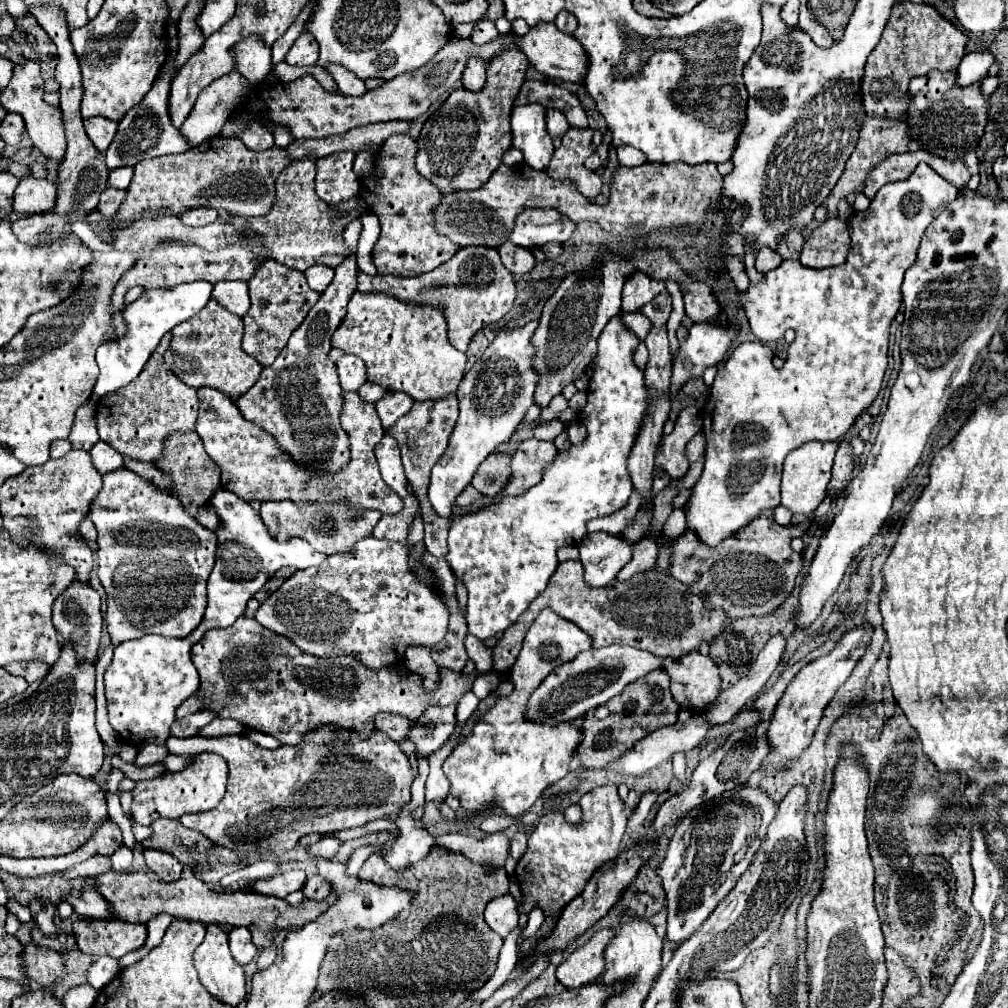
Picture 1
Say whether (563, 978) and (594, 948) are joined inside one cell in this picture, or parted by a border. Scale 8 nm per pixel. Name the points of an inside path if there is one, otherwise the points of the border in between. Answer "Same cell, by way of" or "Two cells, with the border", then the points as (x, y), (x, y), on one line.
Same cell, by way of (562, 975)

